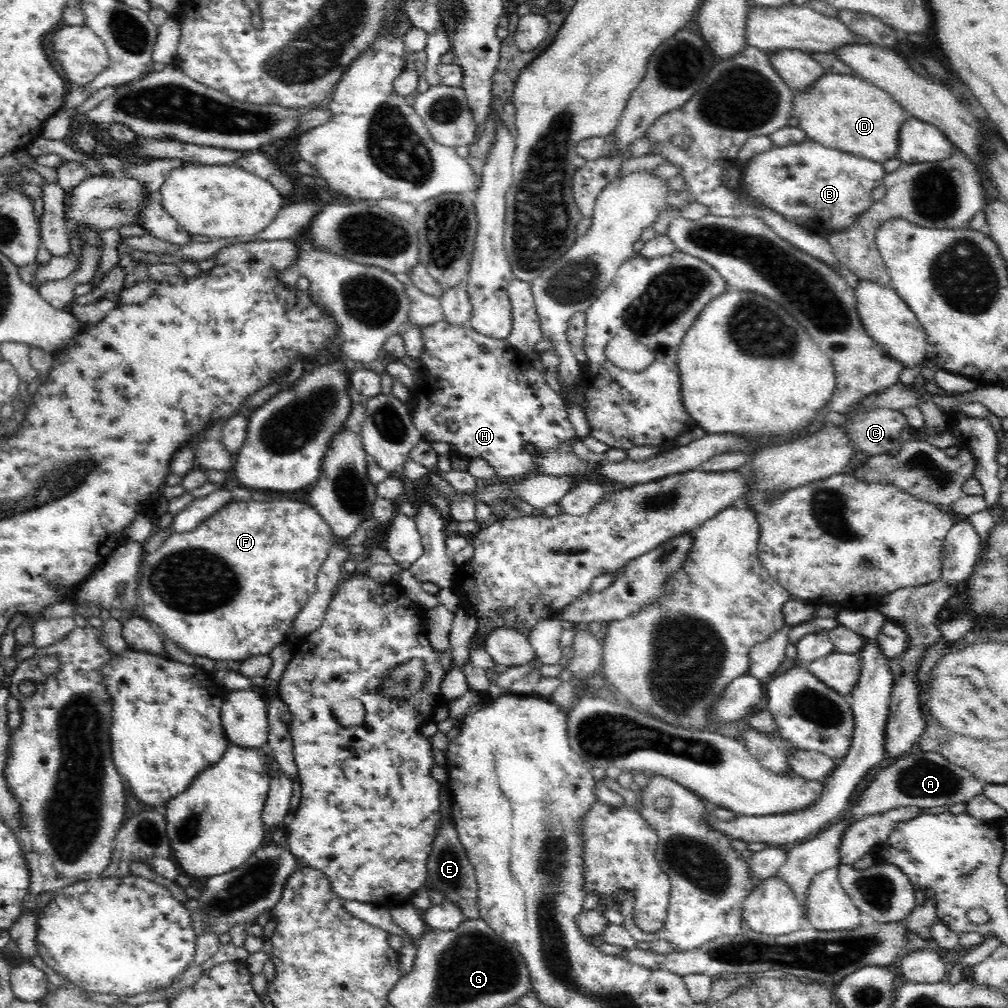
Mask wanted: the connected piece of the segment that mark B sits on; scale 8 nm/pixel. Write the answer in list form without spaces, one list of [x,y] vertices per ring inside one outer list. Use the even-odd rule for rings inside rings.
[[[814,140],[780,147],[772,147],[768,152],[757,154],[750,159],[744,168],[741,188],[746,197],[756,203],[766,205],[790,222],[804,228],[828,236],[832,231],[844,230],[858,220],[875,201],[872,199],[872,190],[883,184],[884,164],[868,158],[859,157],[846,151],[828,148]]]

